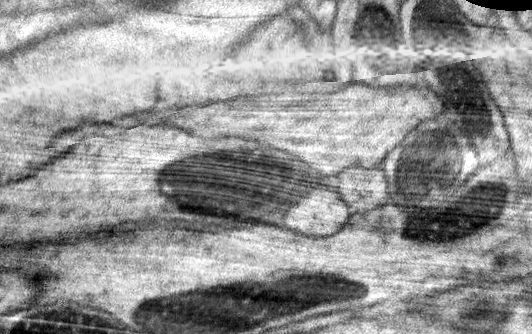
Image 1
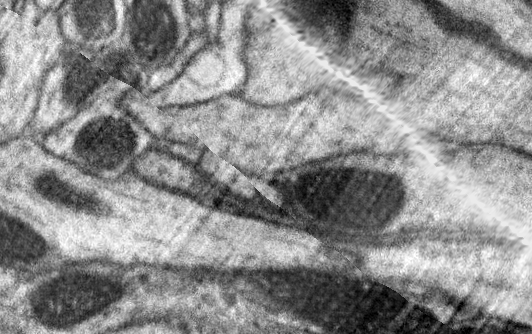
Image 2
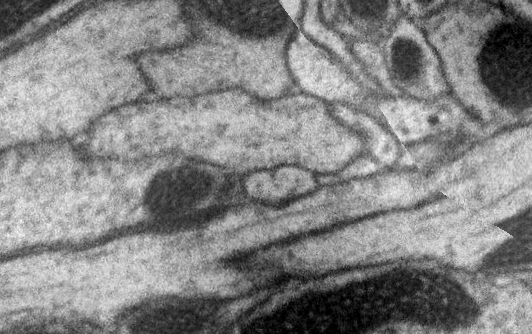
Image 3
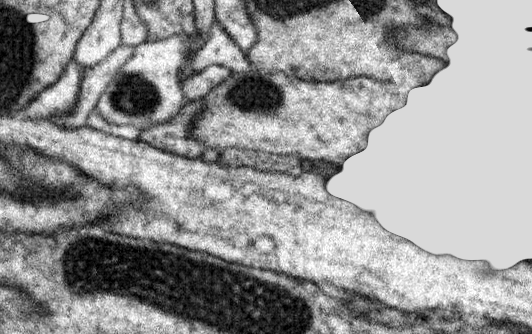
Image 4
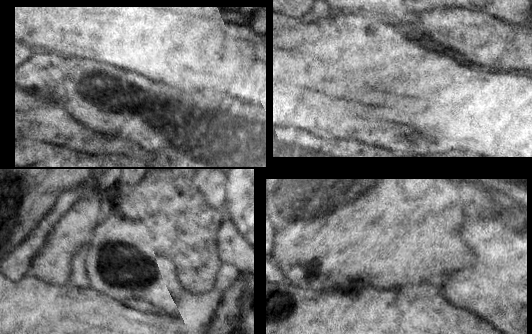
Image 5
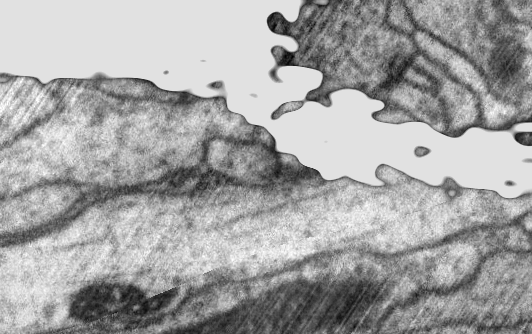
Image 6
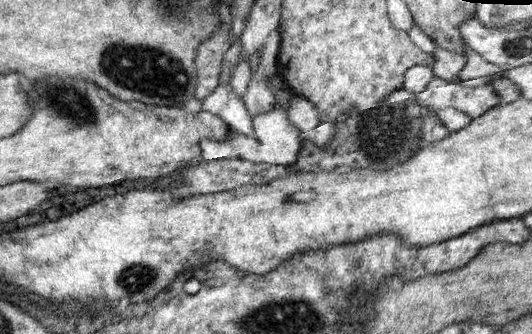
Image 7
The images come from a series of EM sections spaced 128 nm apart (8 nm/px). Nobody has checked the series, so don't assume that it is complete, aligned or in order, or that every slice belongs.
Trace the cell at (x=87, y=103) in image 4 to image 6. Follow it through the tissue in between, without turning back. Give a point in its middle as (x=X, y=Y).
(x=462, y=107)

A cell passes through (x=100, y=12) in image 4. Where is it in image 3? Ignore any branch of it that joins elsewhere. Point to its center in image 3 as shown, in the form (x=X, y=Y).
(x=415, y=66)

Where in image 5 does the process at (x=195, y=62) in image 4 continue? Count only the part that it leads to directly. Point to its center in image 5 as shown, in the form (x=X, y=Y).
(x=232, y=249)

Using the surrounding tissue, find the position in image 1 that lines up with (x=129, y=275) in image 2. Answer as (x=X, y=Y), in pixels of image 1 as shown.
(x=409, y=285)

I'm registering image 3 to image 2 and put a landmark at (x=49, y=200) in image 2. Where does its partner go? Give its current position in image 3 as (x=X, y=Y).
(x=460, y=234)

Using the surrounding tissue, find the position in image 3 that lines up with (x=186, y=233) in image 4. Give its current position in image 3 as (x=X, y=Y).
(x=348, y=253)

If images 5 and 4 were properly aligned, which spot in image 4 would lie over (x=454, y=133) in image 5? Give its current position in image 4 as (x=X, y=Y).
(x=434, y=291)

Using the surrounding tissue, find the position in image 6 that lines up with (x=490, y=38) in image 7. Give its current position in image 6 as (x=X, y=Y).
(x=493, y=26)

